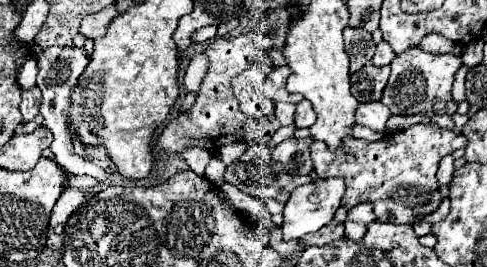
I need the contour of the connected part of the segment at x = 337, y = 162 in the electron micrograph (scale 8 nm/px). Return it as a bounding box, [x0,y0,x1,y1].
[311,124,467,224]

